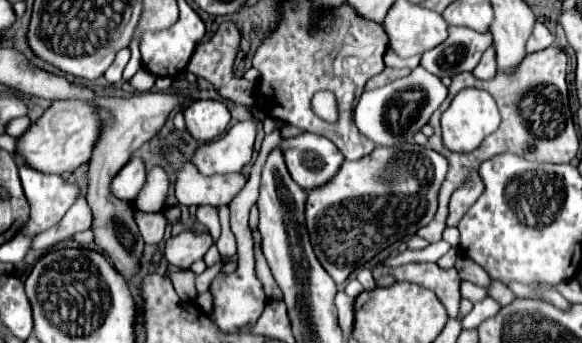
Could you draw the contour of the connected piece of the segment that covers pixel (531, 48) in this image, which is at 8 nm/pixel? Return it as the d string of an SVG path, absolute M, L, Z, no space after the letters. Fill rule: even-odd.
M537 22L533 28L533 36L529 38L529 44L527 44L527 52L539 52L543 48L549 48L553 42L555 42L555 36L547 30L545 24Z

